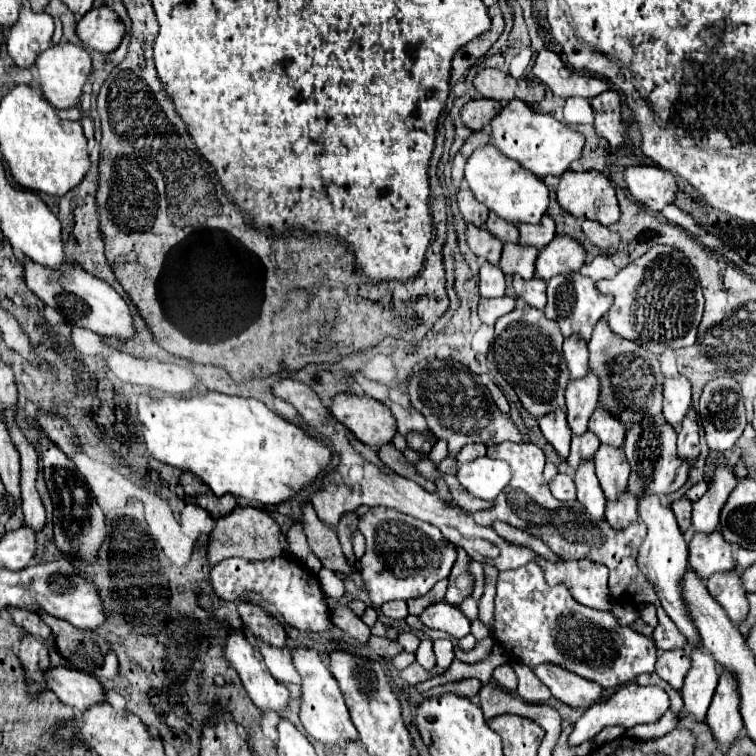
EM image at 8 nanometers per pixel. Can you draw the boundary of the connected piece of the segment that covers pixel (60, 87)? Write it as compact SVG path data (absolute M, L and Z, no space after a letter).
M60 41L58 45L48 47L46 51L42 51L34 63L40 69L40 91L42 97L58 109L68 109L68 107L76 107L80 103L80 95L82 95L82 85L88 81L90 77L90 55L82 49L76 47L68 41Z

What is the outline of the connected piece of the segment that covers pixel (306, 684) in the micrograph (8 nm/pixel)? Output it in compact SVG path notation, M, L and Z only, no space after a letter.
M294 649L294 665L302 677L302 703L300 703L300 721L310 737L324 745L340 745L346 741L358 741L356 727L348 715L348 707L342 699L340 687L334 675L324 665L322 657L312 649Z

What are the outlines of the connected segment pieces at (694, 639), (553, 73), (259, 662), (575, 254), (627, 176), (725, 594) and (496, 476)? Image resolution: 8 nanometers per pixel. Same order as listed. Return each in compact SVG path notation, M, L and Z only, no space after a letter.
M646 495L640 499L638 503L638 513L640 519L646 523L648 527L648 535L640 547L640 555L638 555L638 567L640 571L646 575L646 579L650 579L652 587L658 593L660 605L664 607L664 611L668 613L668 617L676 623L676 627L680 629L680 633L688 639L686 649L698 649L700 647L700 635L696 629L696 623L688 611L688 603L682 595L682 579L688 571L688 545L684 541L684 535L676 523L676 517L672 513L672 509L656 495Z
M542 49L536 57L532 73L546 83L558 97L596 97L608 89L608 83L600 77L592 77L570 69L550 49Z
M228 629L228 631L230 631L230 633L228 633L228 639L226 639L226 643L224 643L224 653L226 653L228 661L236 667L236 671L238 671L238 675L240 675L240 679L242 679L242 683L244 683L244 687L246 687L250 699L252 699L252 703L254 703L260 711L284 713L284 711L288 709L288 701L290 701L290 691L286 689L286 685L278 683L278 681L270 675L270 671L268 671L266 665L264 665L264 659L262 659L262 655L260 655L260 651L256 649L254 643L248 641L248 637L246 637L242 631L232 631L232 629Z
M554 237L536 259L536 277L552 279L556 275L568 275L580 271L584 265L586 251L582 245L570 237Z
M632 165L632 167L624 167L622 169L626 187L630 191L630 195L640 201L642 205L646 205L652 211L662 211L664 205L672 203L674 193L676 193L676 179L672 173L660 169L660 167L652 167L652 165Z
M732 571L730 575L716 573L708 579L706 587L708 587L708 593L722 605L728 619L736 627L740 627L740 623L748 617L748 601L746 601L746 593L740 585L738 571Z
M480 457L472 463L462 463L456 473L460 485L478 499L494 501L498 493L510 483L512 471L500 459Z

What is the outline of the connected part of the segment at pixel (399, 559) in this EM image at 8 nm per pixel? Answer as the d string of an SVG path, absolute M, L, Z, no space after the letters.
M372 507L358 523L366 537L366 553L360 559L360 575L376 607L396 599L416 599L426 595L440 579L450 575L456 561L456 547L444 539L438 527L410 517L390 507Z

